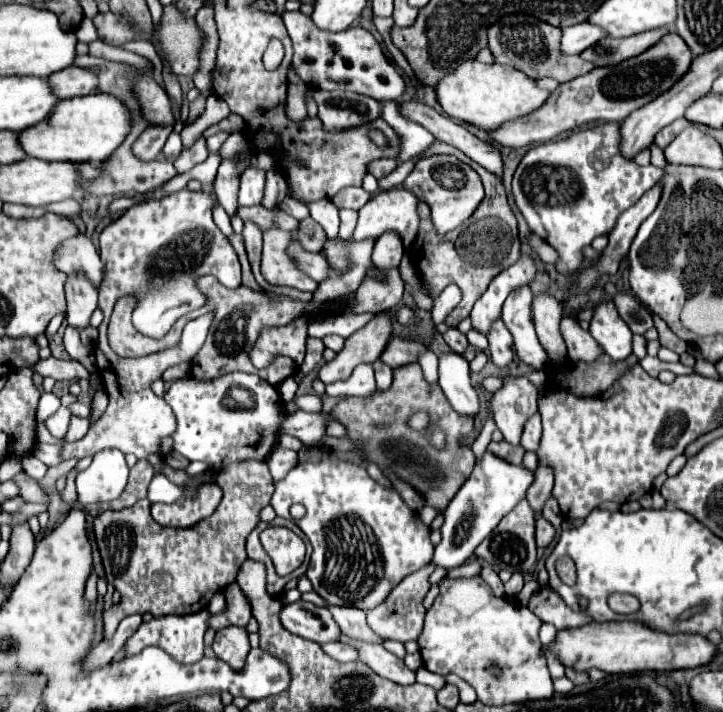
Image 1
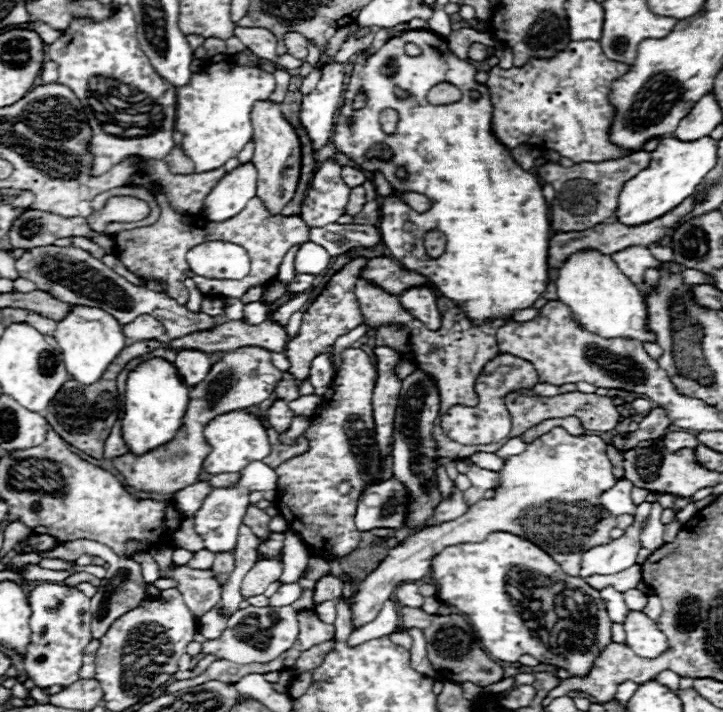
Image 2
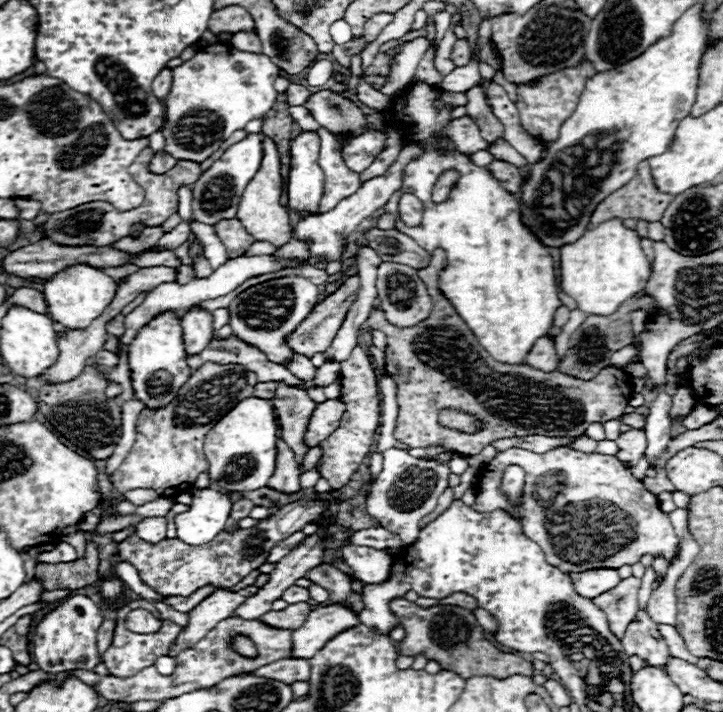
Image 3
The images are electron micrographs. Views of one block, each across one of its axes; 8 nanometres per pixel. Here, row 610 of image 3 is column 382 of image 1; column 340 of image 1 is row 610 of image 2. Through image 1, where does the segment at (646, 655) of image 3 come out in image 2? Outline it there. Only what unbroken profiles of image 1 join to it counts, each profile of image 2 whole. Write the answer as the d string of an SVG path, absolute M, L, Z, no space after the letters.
M608 586L608 588L600 590L600 594L602 594L604 602L606 602L606 610L608 610L610 620L612 620L612 622L622 624L622 622L624 622L624 618L628 616L628 612L630 612L630 608L624 604L622 594L620 594L620 592L616 592L612 586Z

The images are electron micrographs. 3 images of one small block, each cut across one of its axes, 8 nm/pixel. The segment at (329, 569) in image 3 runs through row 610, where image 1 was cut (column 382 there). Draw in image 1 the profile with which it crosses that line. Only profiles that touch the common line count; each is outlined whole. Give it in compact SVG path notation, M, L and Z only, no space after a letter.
M398 336L392 338L392 342L388 344L388 348L384 350L384 354L380 356L382 362L386 362L390 368L402 368L406 364L414 364L418 362L418 356L426 352L426 346L420 342L408 342L402 340Z

